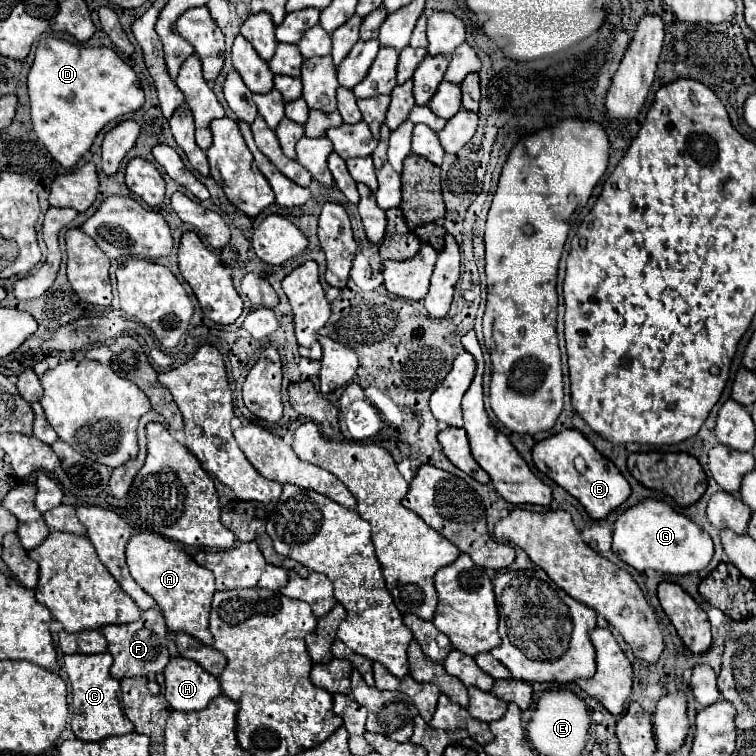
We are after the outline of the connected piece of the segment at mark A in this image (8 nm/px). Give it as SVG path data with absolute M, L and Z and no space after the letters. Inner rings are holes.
M141 532L131 536L127 544L127 566L133 580L161 608L169 632L185 632L207 646L213 644L213 636L209 632L209 608L215 594L211 570L195 564L195 560L189 558L175 542L153 532Z

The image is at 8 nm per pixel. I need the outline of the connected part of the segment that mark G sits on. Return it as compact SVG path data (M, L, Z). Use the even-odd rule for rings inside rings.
M645 500L625 510L613 528L613 552L619 560L639 572L655 570L661 574L681 576L703 570L713 558L713 542L687 516L675 512L669 504L659 500Z

